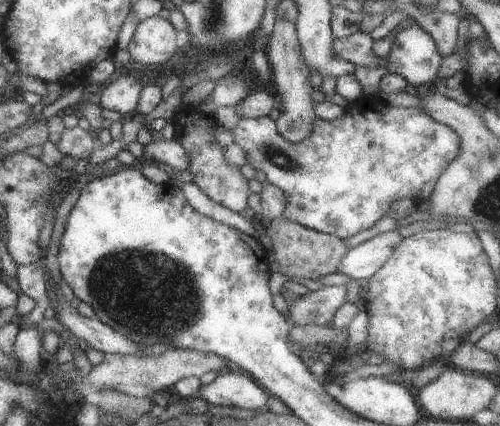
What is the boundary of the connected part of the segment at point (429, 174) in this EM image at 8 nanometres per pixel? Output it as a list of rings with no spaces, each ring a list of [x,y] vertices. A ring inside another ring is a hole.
[[[379,94],[357,98],[341,117],[333,121],[313,119],[309,135],[299,142],[288,142],[276,130],[275,121],[268,115],[263,117],[240,118],[230,130],[233,143],[245,153],[245,161],[255,171],[265,175],[267,184],[283,192],[285,207],[281,212],[287,221],[303,227],[345,239],[369,229],[386,215],[389,205],[403,197],[421,195],[425,187],[427,198],[439,175],[457,157],[461,139],[451,127],[429,117],[419,107],[393,107],[380,99]]]

